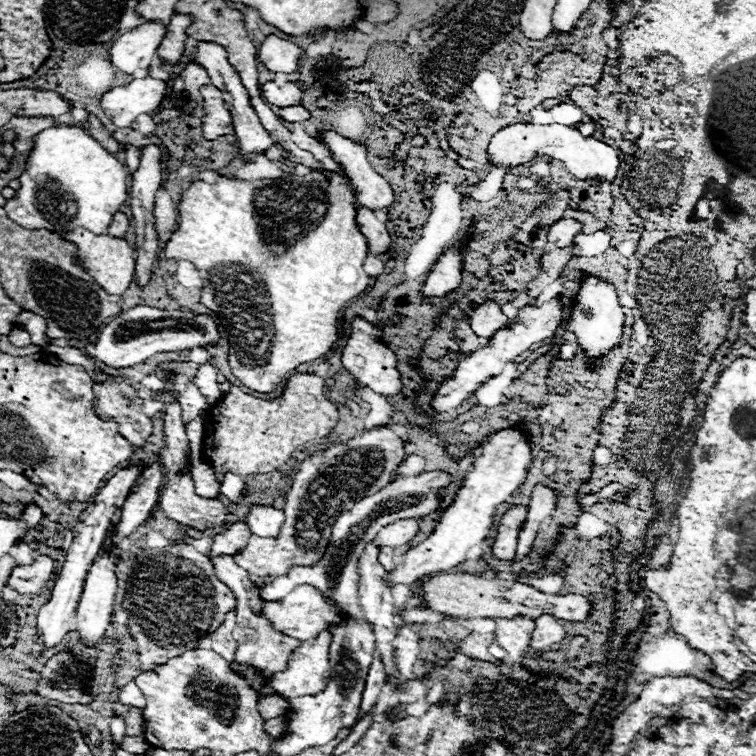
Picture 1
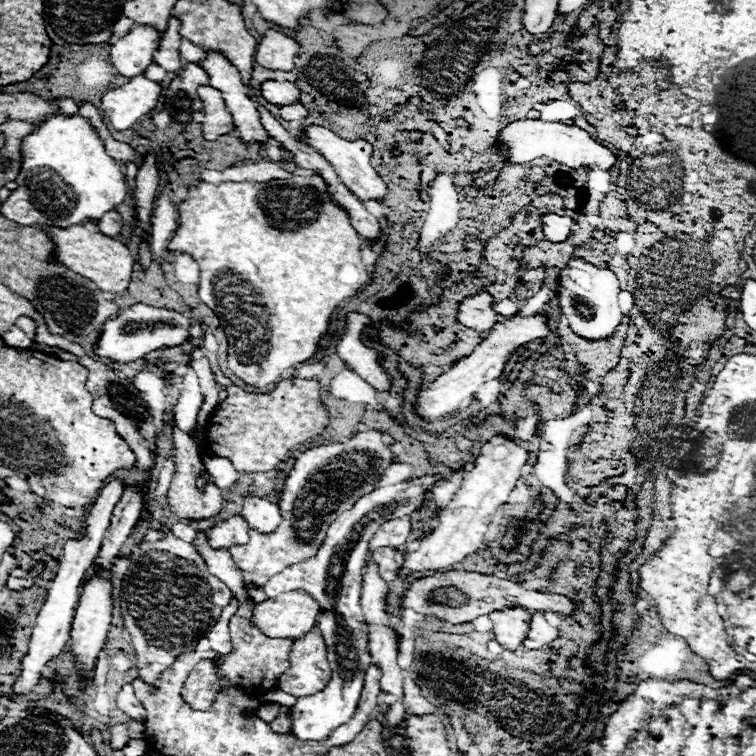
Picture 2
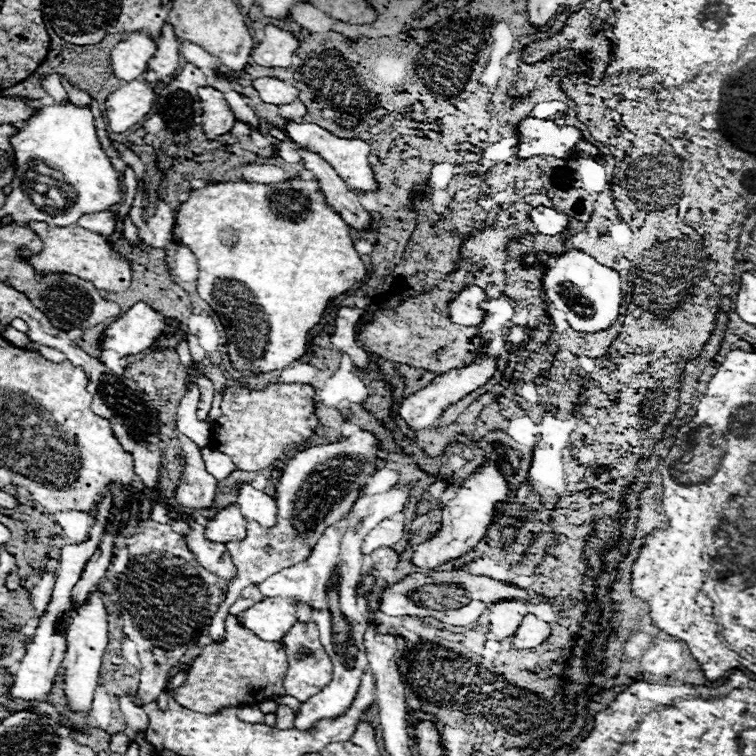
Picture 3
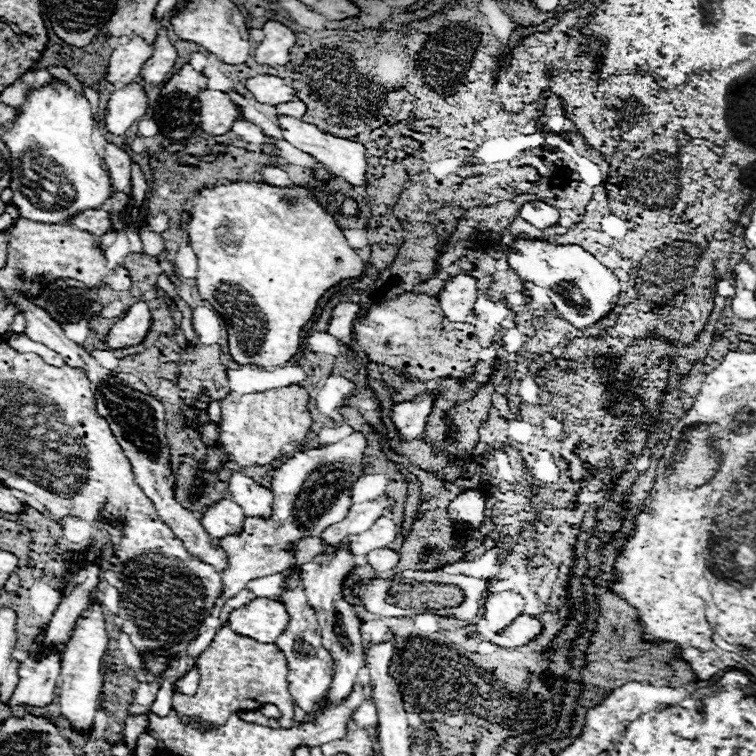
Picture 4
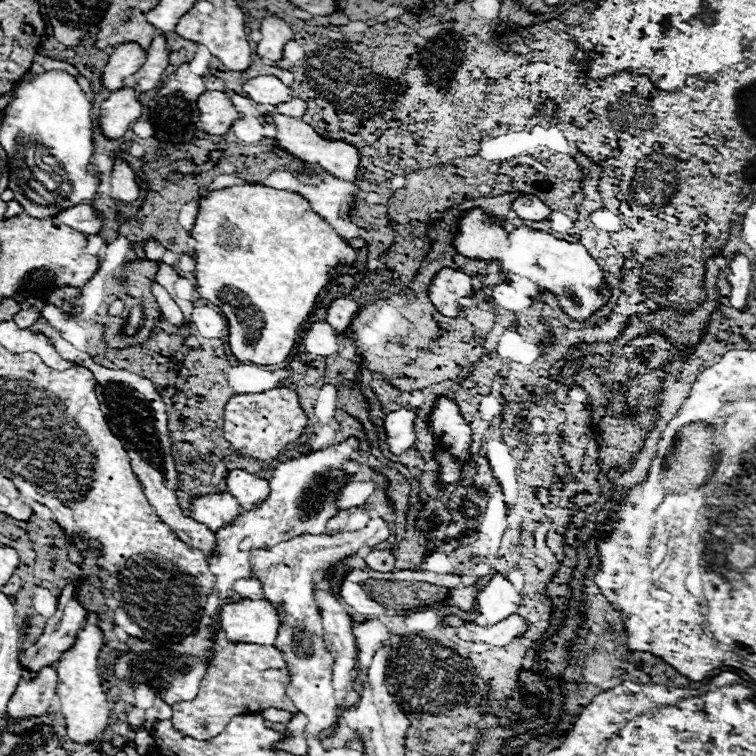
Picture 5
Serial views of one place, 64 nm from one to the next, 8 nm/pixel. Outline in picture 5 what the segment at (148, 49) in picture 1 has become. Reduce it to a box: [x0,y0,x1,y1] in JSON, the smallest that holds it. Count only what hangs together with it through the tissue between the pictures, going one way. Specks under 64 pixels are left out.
[102,44,146,92]

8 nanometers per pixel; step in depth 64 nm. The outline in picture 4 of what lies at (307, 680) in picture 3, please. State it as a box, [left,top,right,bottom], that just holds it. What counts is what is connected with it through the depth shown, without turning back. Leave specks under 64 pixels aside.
[276,574,334,720]

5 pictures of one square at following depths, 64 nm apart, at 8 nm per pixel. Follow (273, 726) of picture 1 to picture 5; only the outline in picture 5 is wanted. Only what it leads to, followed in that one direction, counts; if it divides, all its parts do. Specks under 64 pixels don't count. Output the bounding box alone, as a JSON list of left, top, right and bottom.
[172,634,296,740]

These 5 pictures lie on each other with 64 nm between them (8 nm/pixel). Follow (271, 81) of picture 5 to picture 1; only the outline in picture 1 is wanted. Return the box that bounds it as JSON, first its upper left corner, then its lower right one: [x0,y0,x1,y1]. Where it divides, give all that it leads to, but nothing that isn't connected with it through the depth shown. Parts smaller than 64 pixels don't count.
[262,82,302,106]

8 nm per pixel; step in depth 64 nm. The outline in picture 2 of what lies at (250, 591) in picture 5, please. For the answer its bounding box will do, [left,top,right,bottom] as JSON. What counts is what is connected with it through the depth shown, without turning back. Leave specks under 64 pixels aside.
[262,476,438,740]

